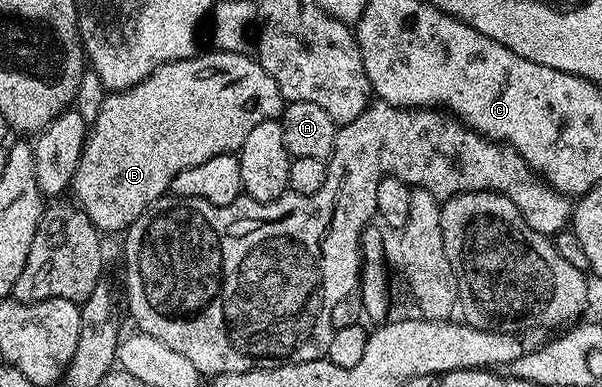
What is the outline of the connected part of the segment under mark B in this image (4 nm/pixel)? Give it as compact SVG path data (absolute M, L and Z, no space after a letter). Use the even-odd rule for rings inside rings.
M218 48L212 51L212 54L199 52L194 58L166 62L128 90L108 93L105 104L101 104L97 120L90 123L69 190L75 193L74 201L79 209L85 211L104 235L126 231L170 191L177 172L205 164L205 160L213 160L213 156L235 154L257 124L274 122L282 115L285 99L273 76L261 68L258 60L247 52L234 54Z

